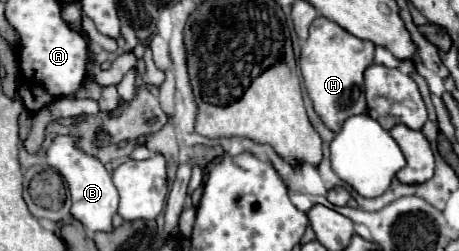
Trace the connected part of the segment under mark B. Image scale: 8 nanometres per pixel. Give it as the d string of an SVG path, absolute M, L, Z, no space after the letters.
M58 135L46 149L46 163L54 167L66 181L72 199L72 217L76 217L86 229L112 231L112 217L118 209L118 191L112 183L112 175L106 171L102 161L76 147L76 137Z

